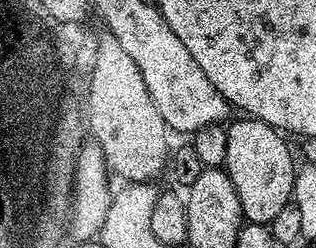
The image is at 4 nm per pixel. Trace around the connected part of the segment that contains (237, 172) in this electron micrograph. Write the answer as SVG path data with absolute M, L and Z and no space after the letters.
M244 116L239 120L243 121L232 120L226 126L225 172L237 191L244 218L253 225L270 226L281 207L292 204L297 164L291 158L291 149L283 142L285 137L280 130L254 117Z

